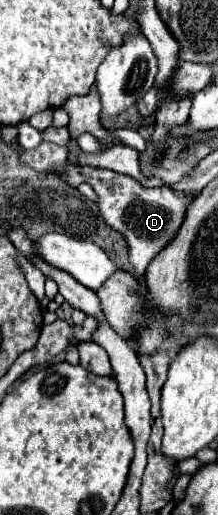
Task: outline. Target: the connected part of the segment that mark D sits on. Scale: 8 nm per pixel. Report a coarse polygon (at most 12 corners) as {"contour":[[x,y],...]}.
{"contour":[[44,142],[20,156],[38,172],[86,180],[122,234],[140,278],[180,230],[196,196],[146,188],[112,170],[74,166]]}

